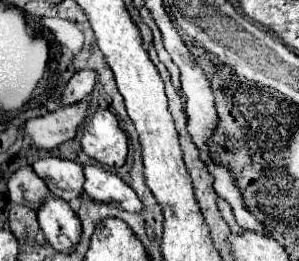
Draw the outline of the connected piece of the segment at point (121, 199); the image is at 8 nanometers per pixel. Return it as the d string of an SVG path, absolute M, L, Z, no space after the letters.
M85 166L85 194L97 202L117 204L127 212L143 210L143 202L139 200L135 190L117 174L103 170L101 166Z

